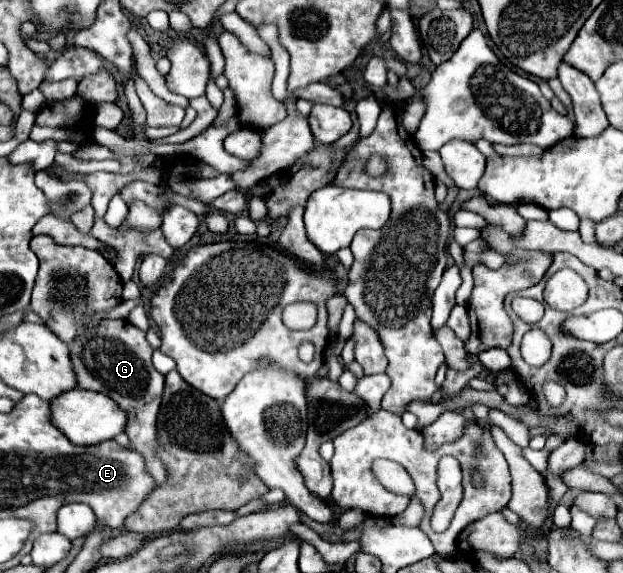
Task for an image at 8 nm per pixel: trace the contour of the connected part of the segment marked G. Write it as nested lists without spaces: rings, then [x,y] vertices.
[[[103,319],[97,327],[87,327],[79,331],[75,341],[69,343],[69,355],[77,377],[77,387],[99,391],[117,401],[121,409],[125,409],[129,417],[125,425],[129,449],[141,453],[145,457],[145,469],[149,469],[149,475],[157,483],[163,483],[167,475],[163,463],[155,457],[155,423],[165,379],[159,371],[155,371],[151,363],[151,353],[153,349],[147,343],[145,333],[125,319]]]

